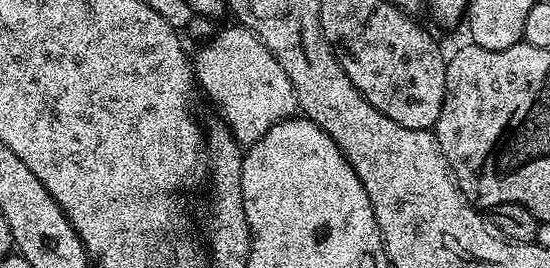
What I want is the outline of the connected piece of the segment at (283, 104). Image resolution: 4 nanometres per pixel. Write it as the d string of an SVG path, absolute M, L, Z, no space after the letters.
M242 25L227 27L199 52L194 52L193 66L198 86L203 87L223 106L235 140L244 148L254 145L269 133L273 125L296 114L299 98L277 57L265 44Z

